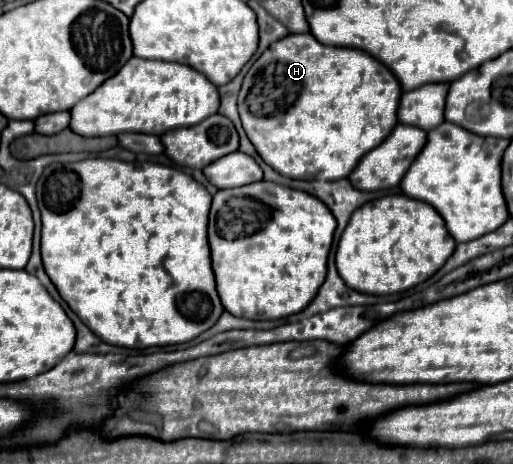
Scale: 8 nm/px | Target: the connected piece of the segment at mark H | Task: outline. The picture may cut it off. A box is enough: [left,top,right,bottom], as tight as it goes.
[238,34,400,180]

